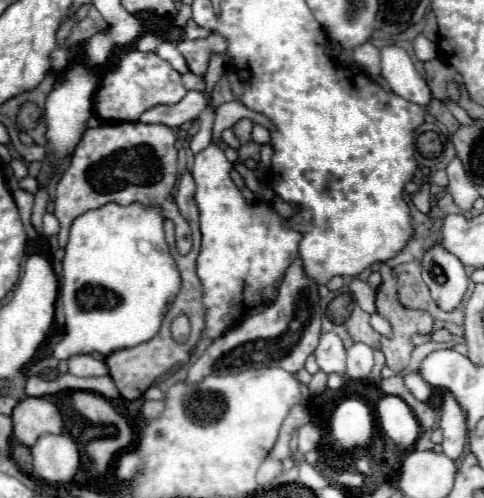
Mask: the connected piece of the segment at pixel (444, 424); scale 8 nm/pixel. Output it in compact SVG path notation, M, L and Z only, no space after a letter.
M445 391L443 395L439 427L443 431L443 443L441 443L443 453L453 461L457 461L463 455L463 447L467 441L467 425L465 425L465 415L451 391Z

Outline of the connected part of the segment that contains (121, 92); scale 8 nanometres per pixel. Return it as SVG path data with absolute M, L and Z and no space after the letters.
M119 51L111 67L103 73L95 95L95 113L103 121L137 121L143 111L155 105L175 105L185 93L187 89L181 83L181 75L155 53Z

